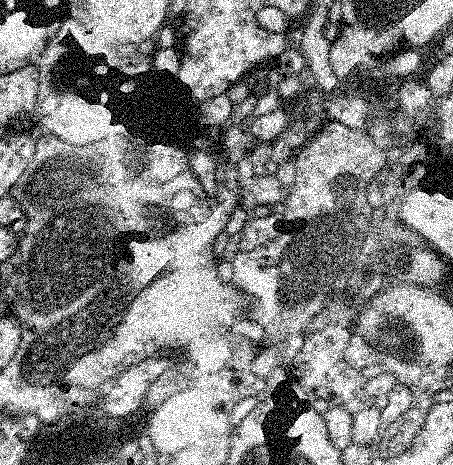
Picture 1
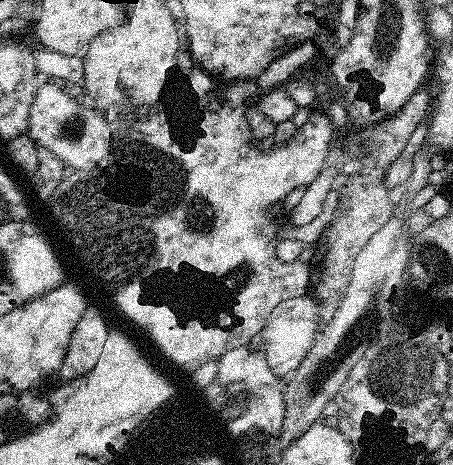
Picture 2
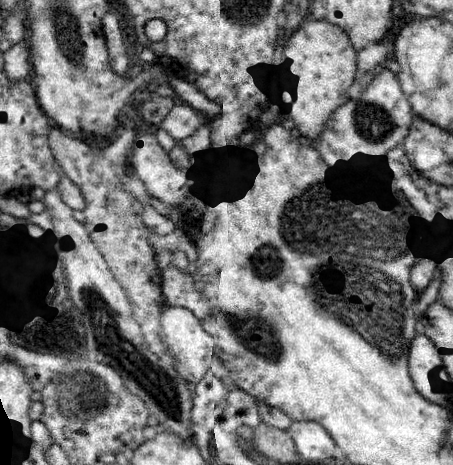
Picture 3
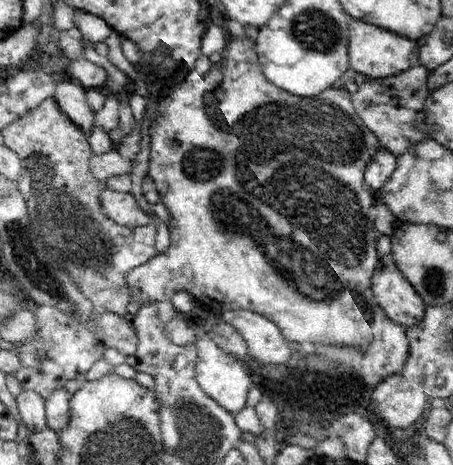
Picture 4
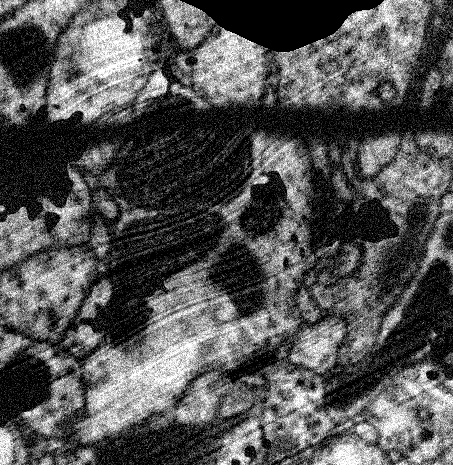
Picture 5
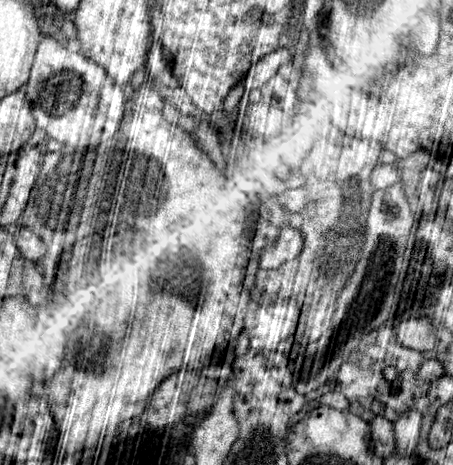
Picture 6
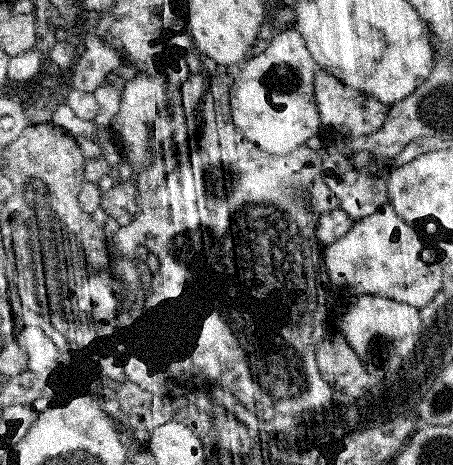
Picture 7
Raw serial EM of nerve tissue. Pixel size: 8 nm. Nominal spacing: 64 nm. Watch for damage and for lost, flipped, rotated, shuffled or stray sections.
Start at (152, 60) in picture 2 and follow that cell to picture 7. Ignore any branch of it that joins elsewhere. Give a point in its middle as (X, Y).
(225, 16)

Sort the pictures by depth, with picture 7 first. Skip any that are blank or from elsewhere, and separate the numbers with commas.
7, 1, 4, 6, 5, 3, 2

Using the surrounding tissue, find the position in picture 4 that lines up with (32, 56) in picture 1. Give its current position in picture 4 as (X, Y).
(353, 8)

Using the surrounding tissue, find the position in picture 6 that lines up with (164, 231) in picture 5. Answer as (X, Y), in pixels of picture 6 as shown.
(93, 256)

